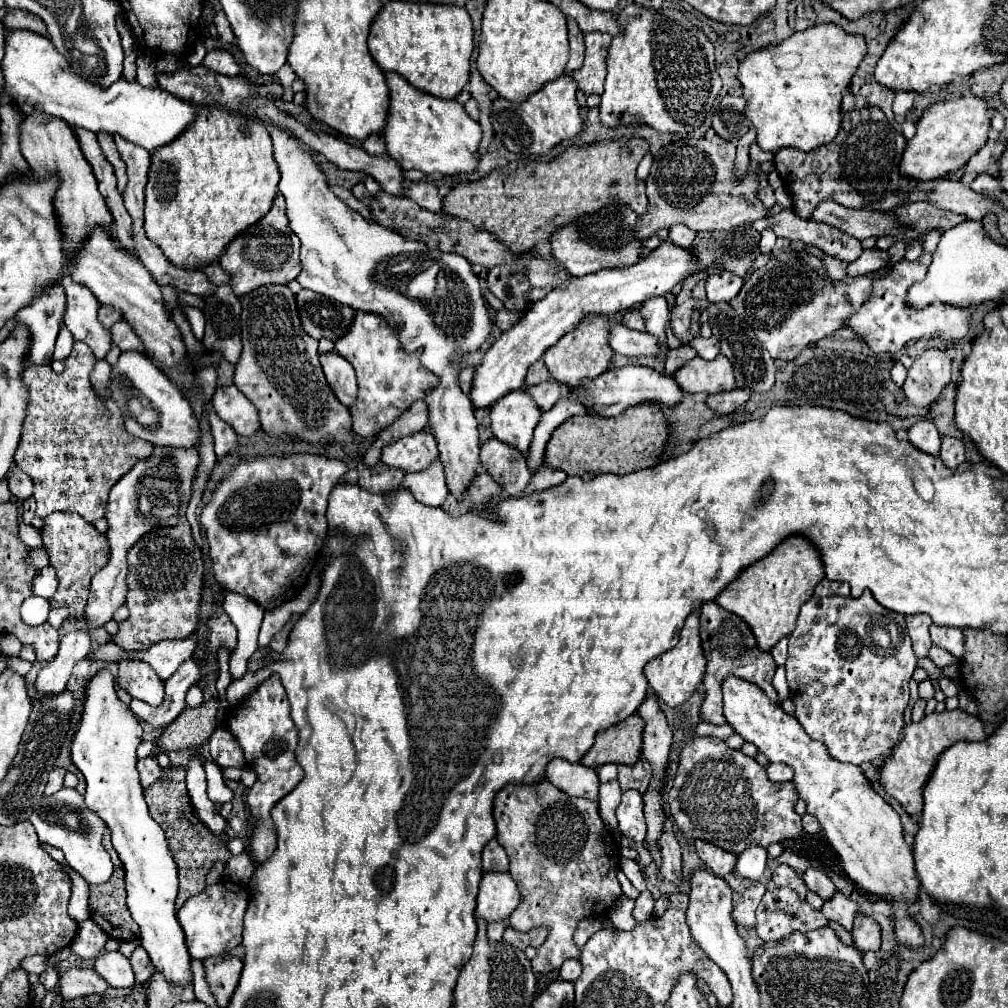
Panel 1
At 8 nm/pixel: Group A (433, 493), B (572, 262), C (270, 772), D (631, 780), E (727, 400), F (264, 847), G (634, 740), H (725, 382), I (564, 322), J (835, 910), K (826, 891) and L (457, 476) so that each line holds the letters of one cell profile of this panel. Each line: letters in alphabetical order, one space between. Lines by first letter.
A
B
C F
D
E
G
H
I
J
K
L

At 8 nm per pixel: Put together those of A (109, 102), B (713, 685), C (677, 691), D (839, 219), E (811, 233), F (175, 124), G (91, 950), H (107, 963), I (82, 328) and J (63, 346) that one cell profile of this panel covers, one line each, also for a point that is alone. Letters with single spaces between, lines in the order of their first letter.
A F
B
C
D
E
G
H
I
J

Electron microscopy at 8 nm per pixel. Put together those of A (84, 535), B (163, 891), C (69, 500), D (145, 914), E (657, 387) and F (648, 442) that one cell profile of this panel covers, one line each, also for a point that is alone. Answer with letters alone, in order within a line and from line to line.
A
B D
C
E
F

